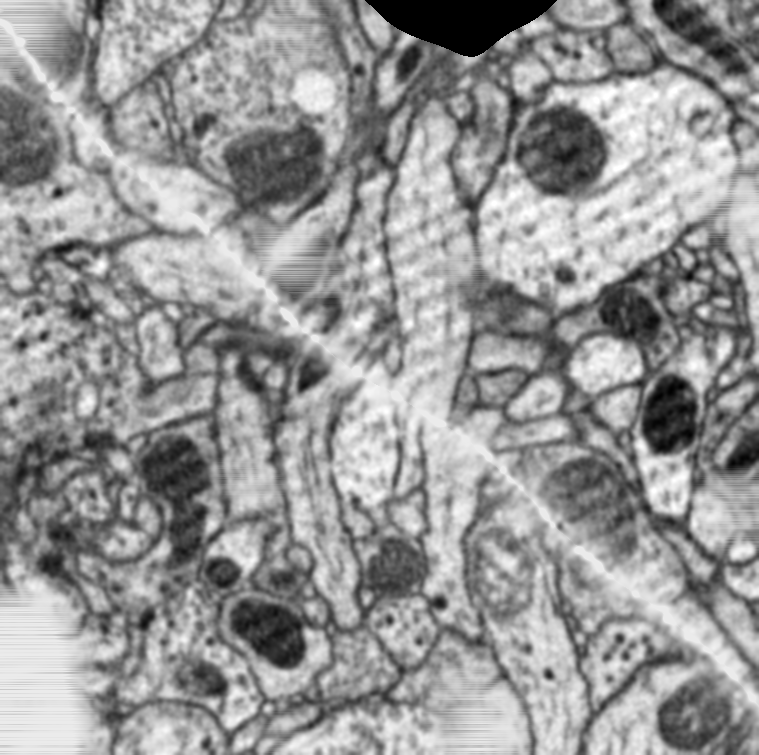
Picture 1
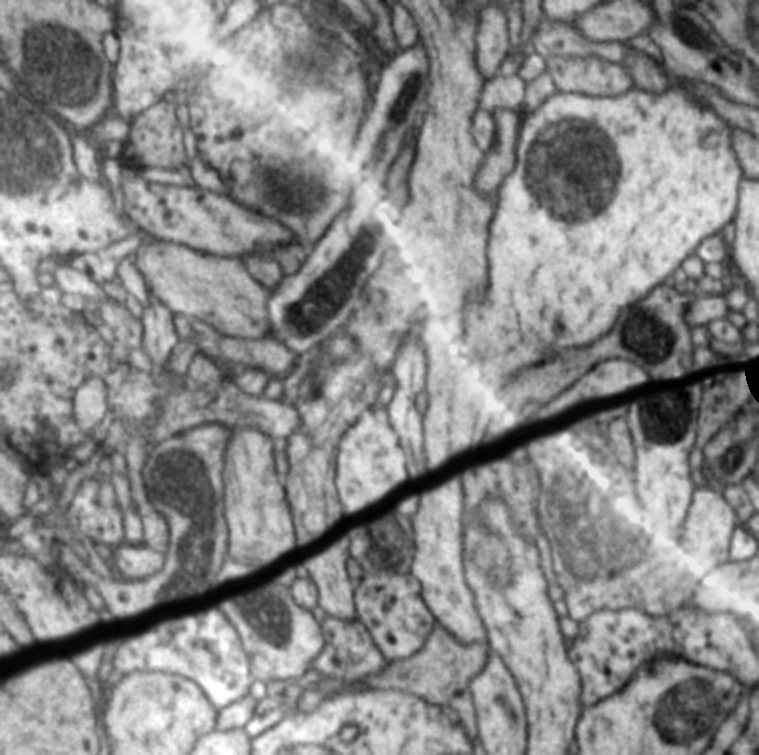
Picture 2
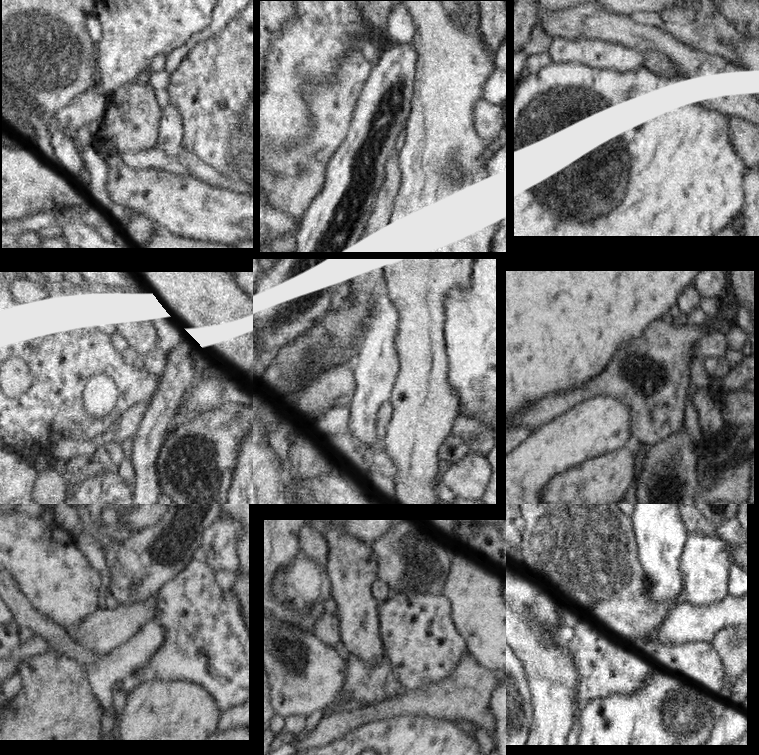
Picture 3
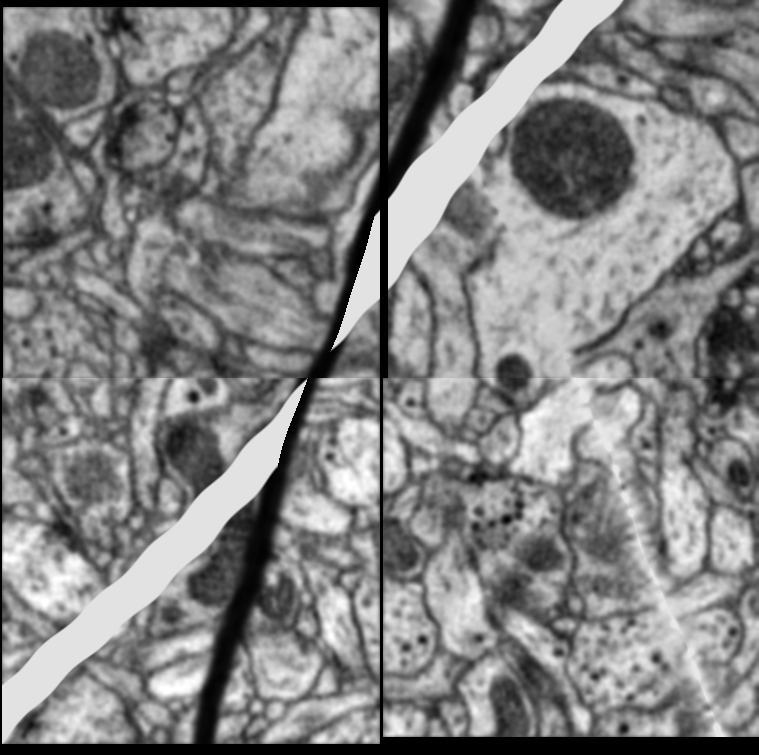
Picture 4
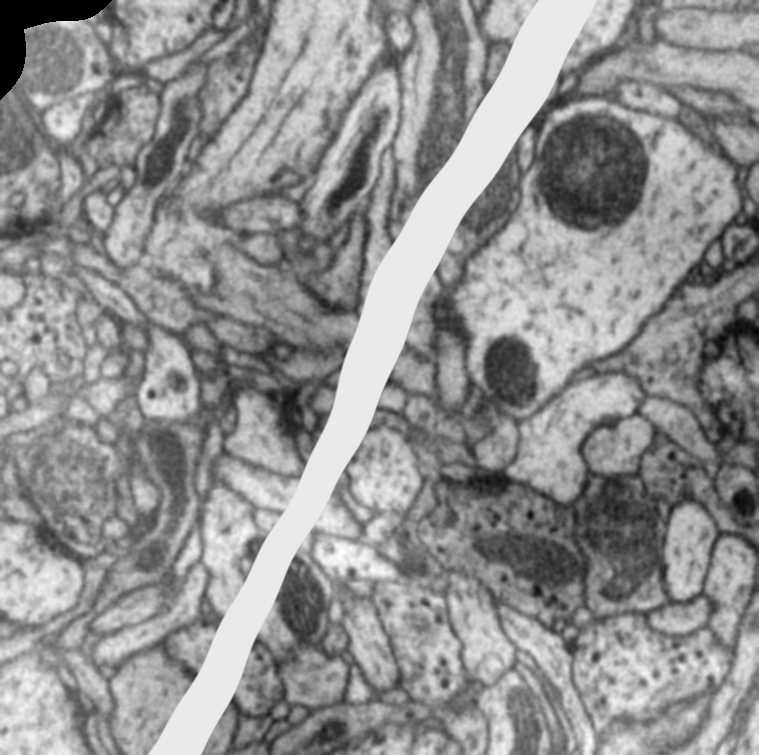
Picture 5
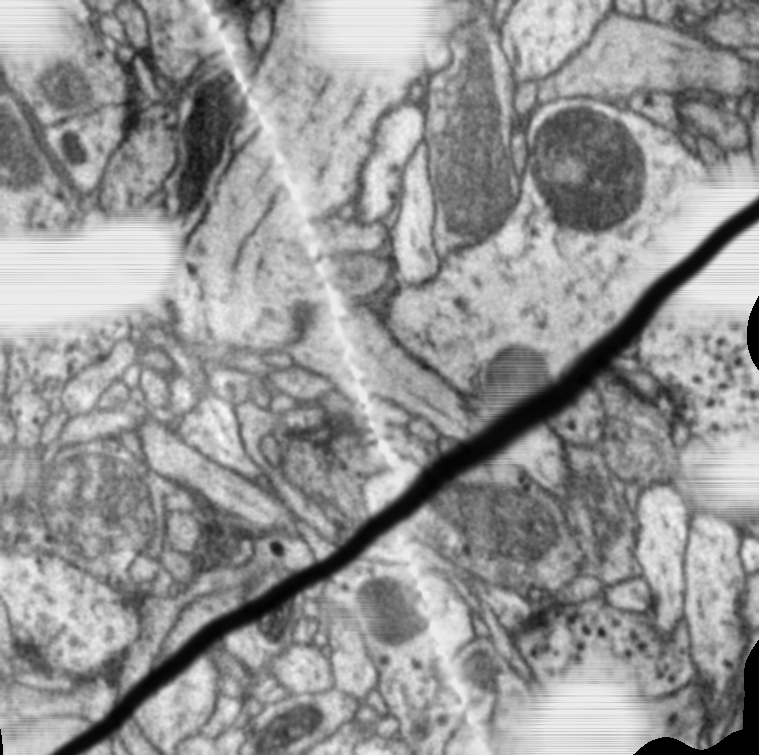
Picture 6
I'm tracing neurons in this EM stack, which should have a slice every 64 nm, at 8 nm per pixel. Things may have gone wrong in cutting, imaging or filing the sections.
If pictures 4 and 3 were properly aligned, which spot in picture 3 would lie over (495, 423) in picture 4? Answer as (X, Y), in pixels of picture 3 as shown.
(464, 458)

